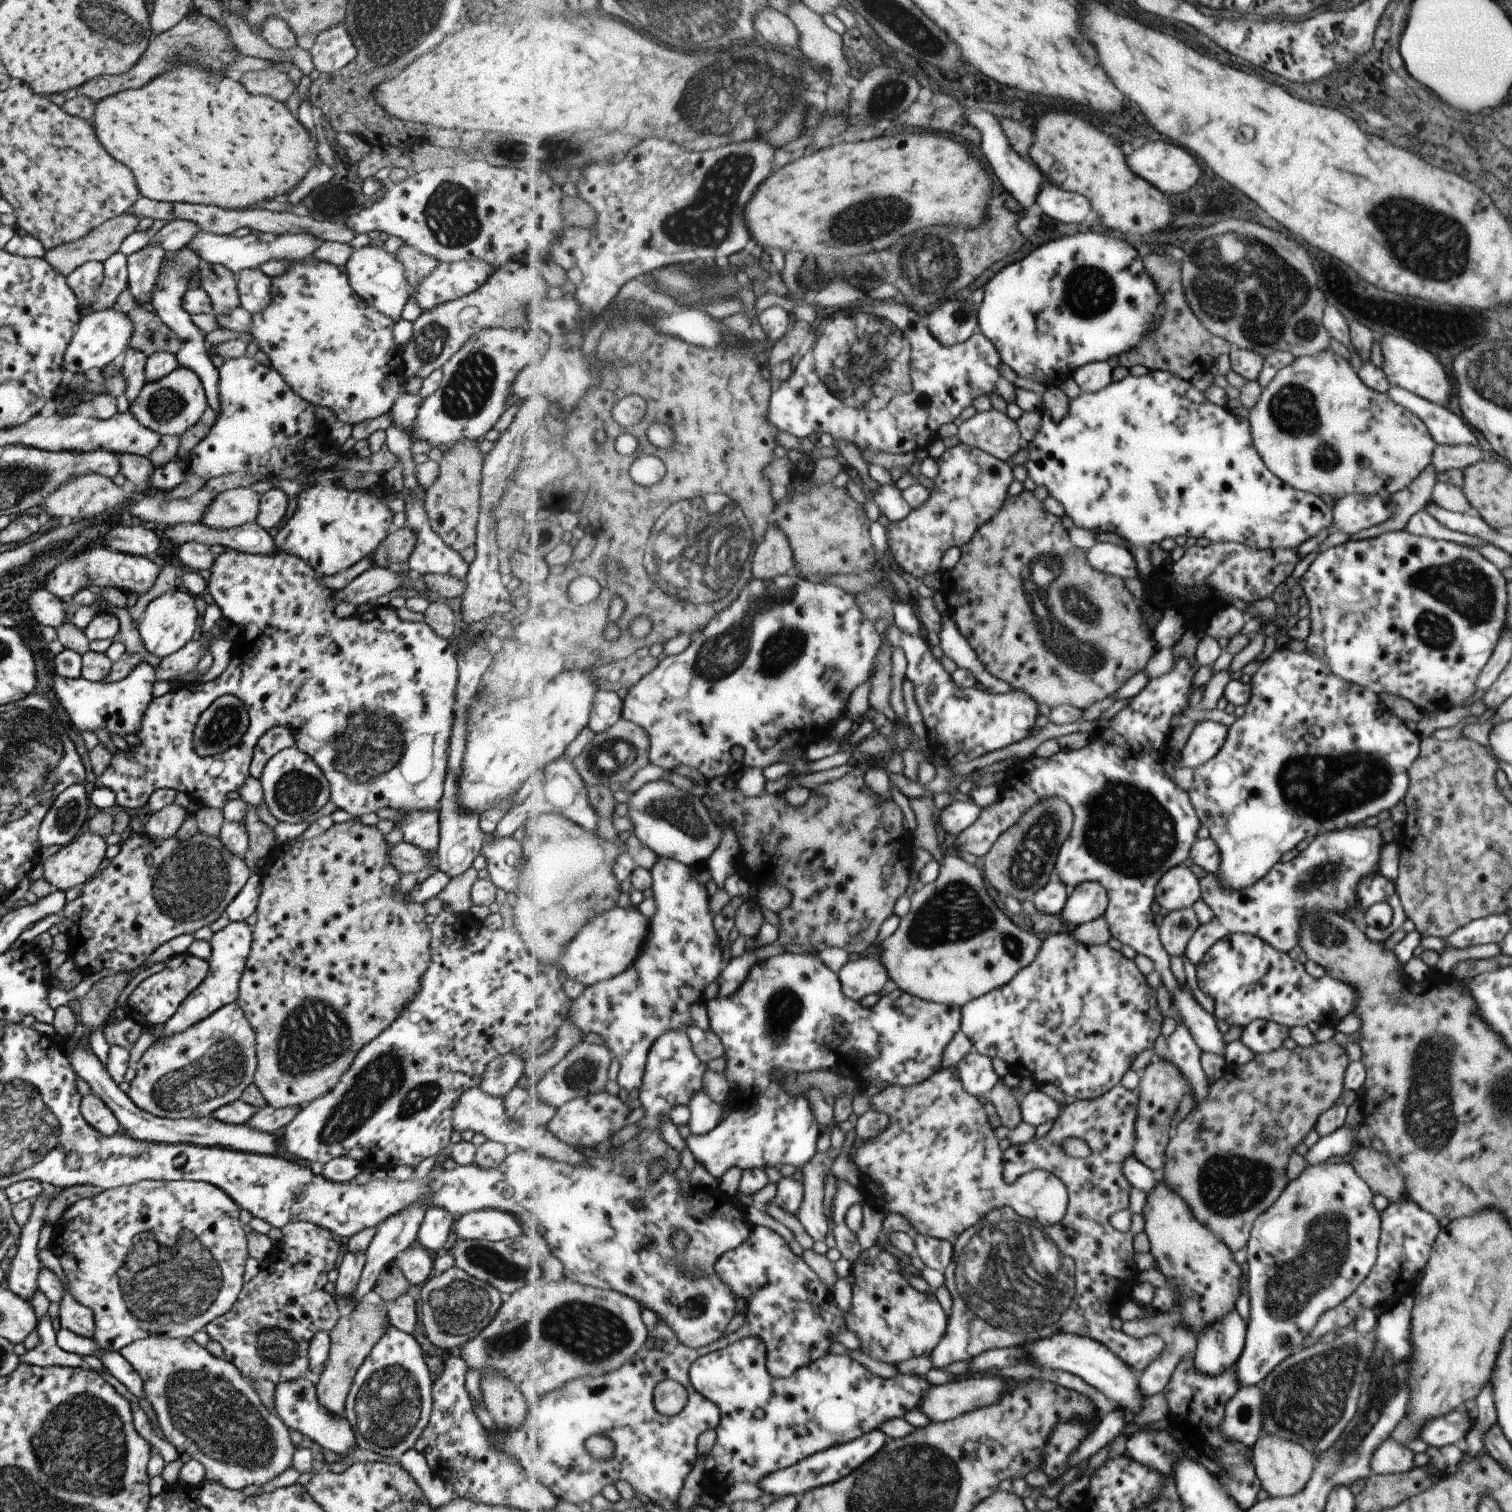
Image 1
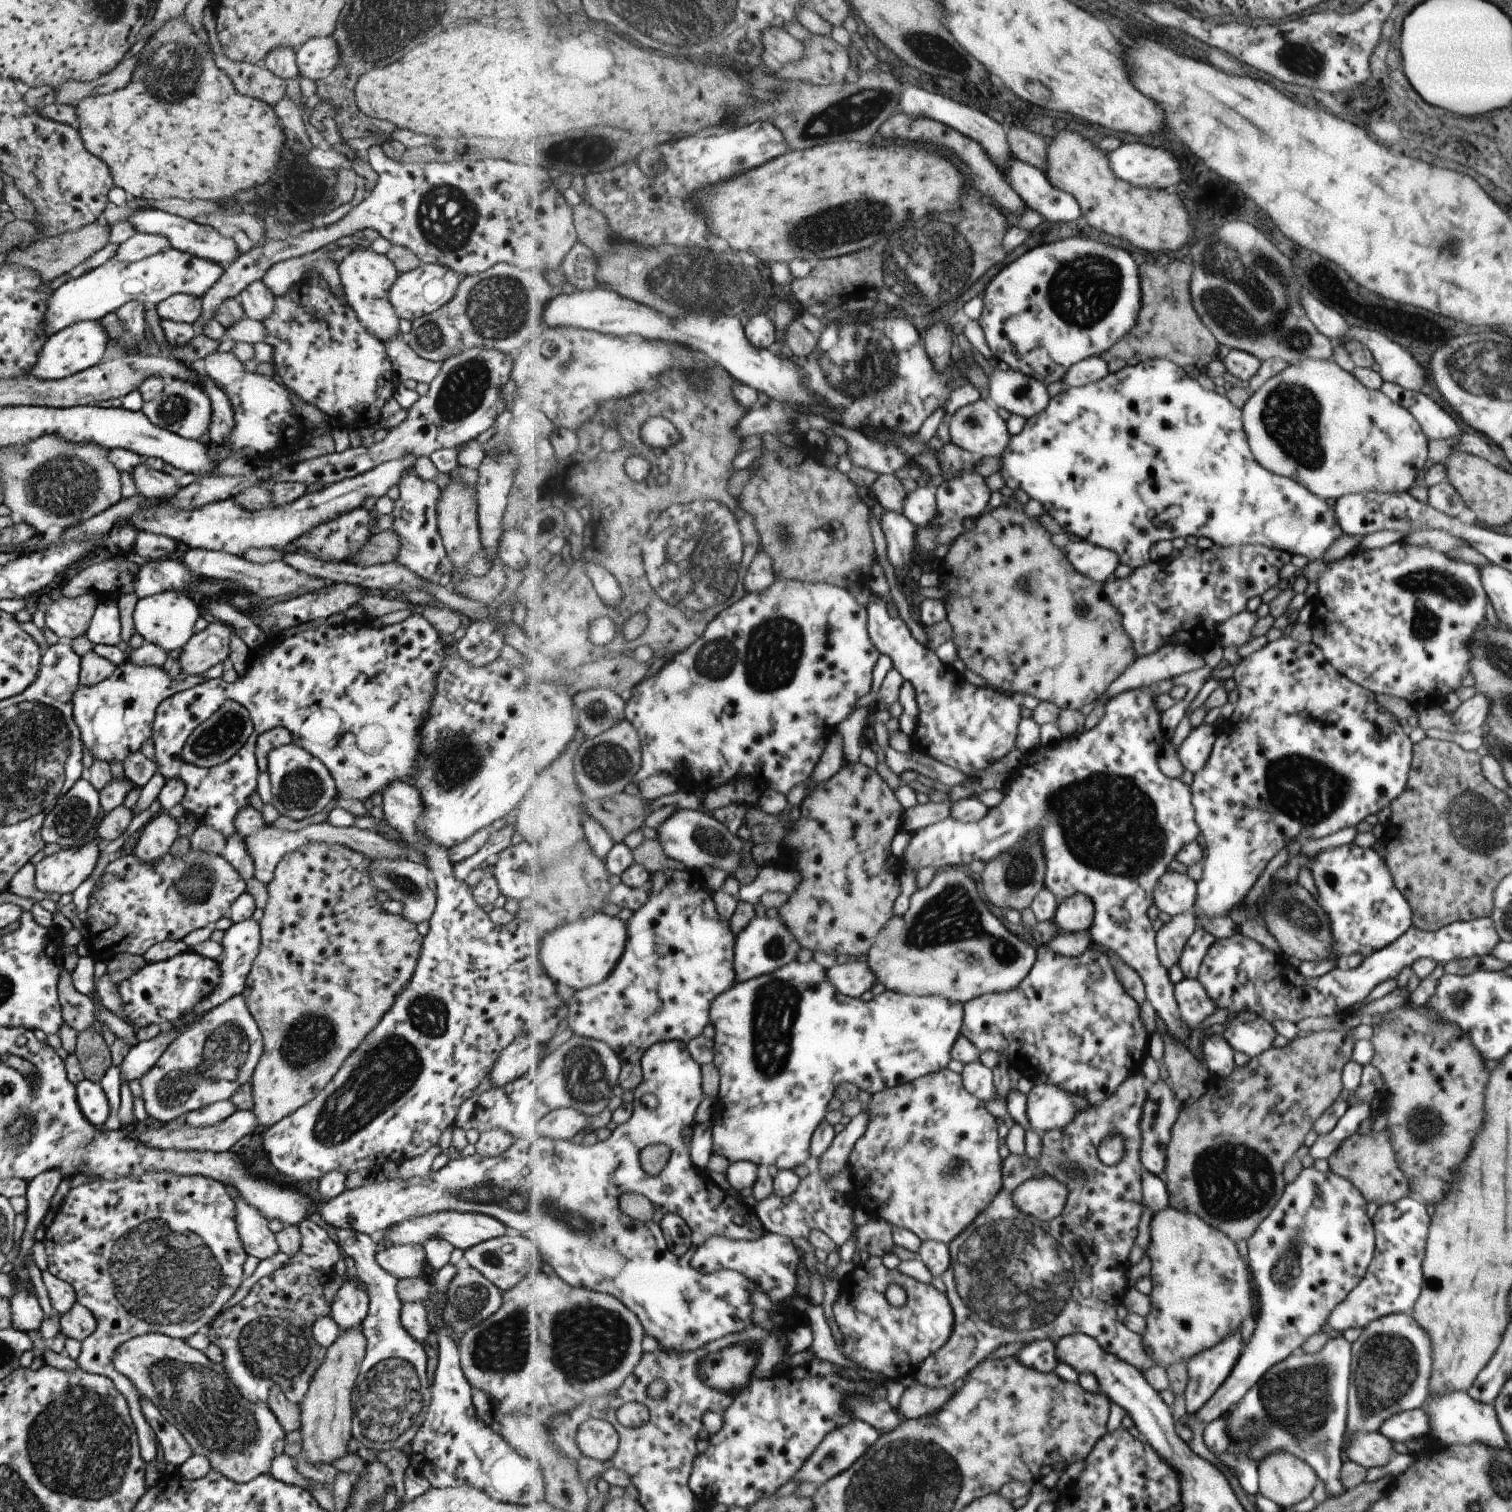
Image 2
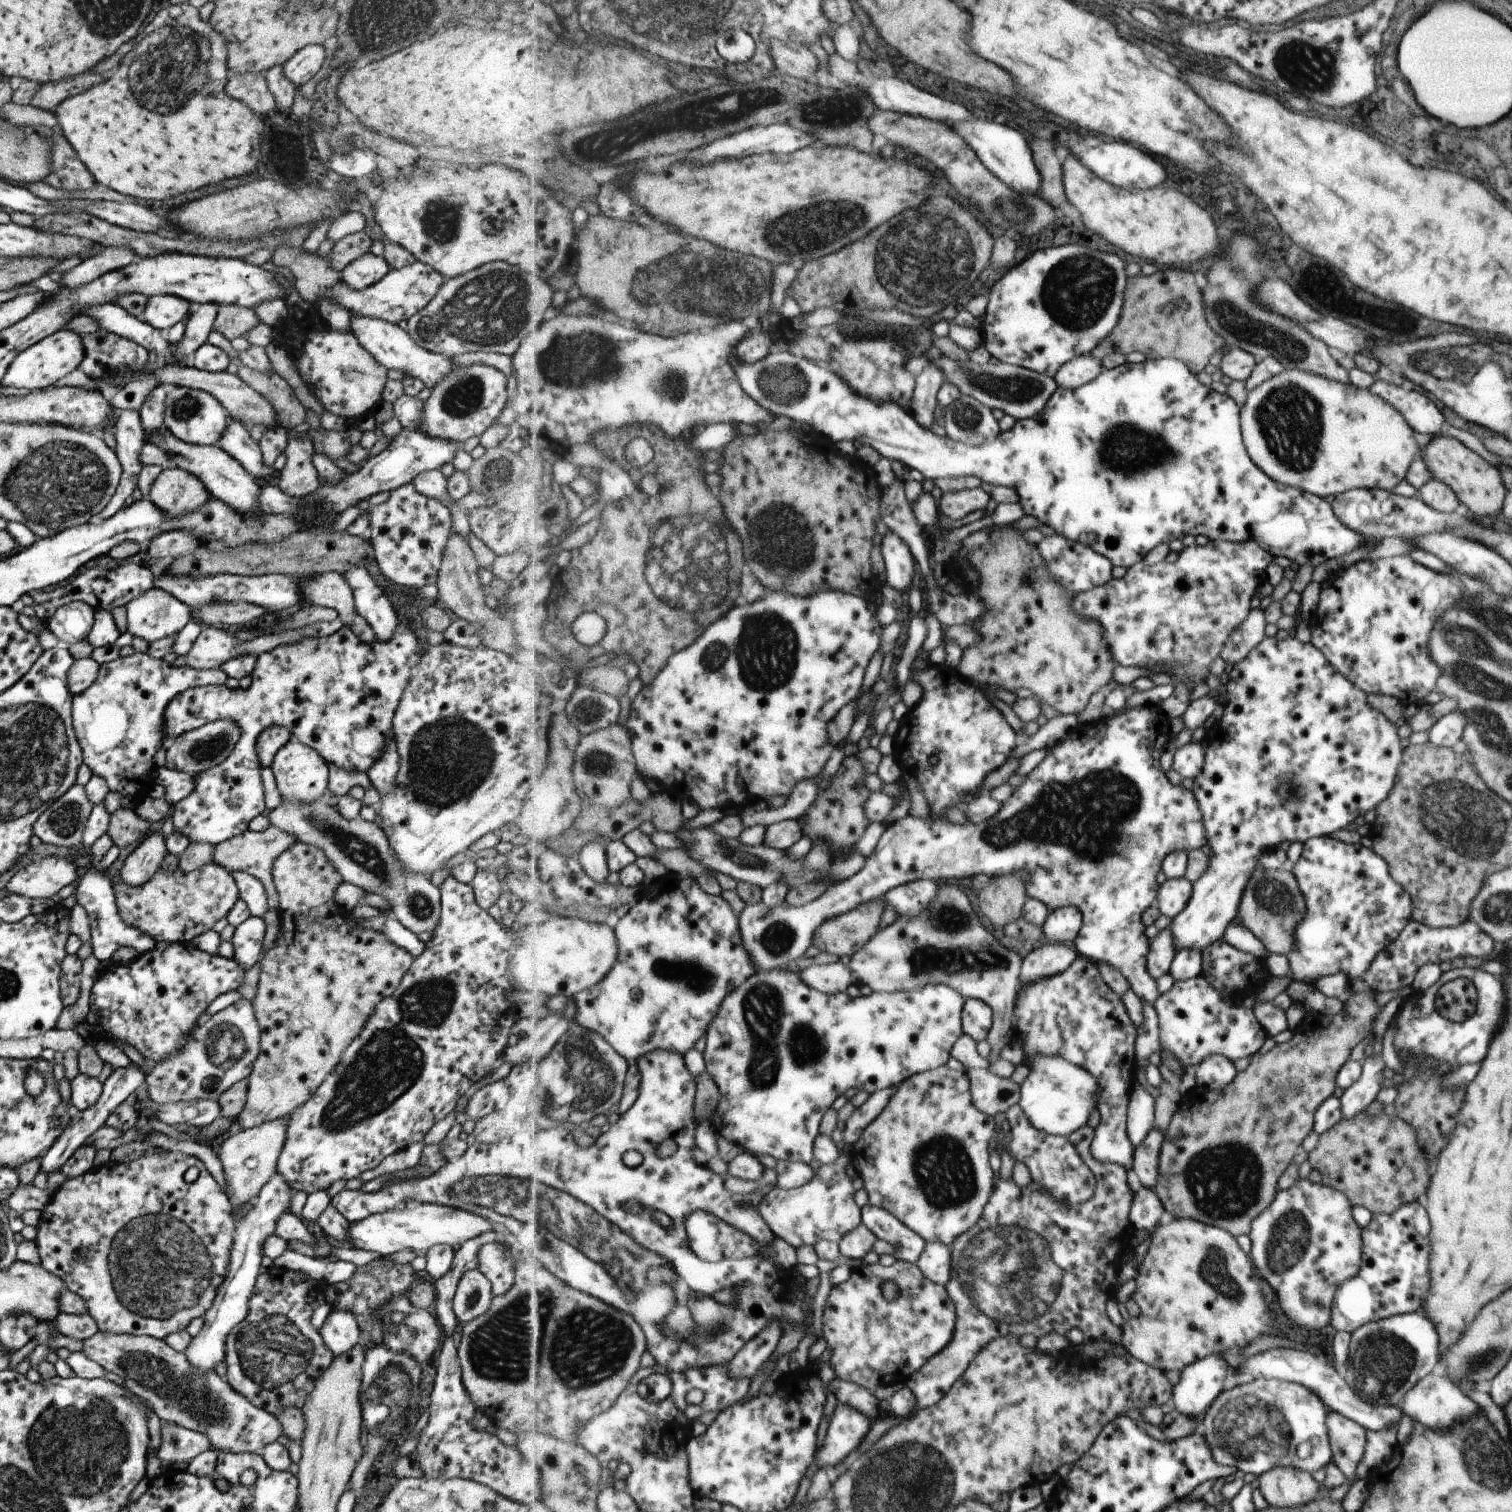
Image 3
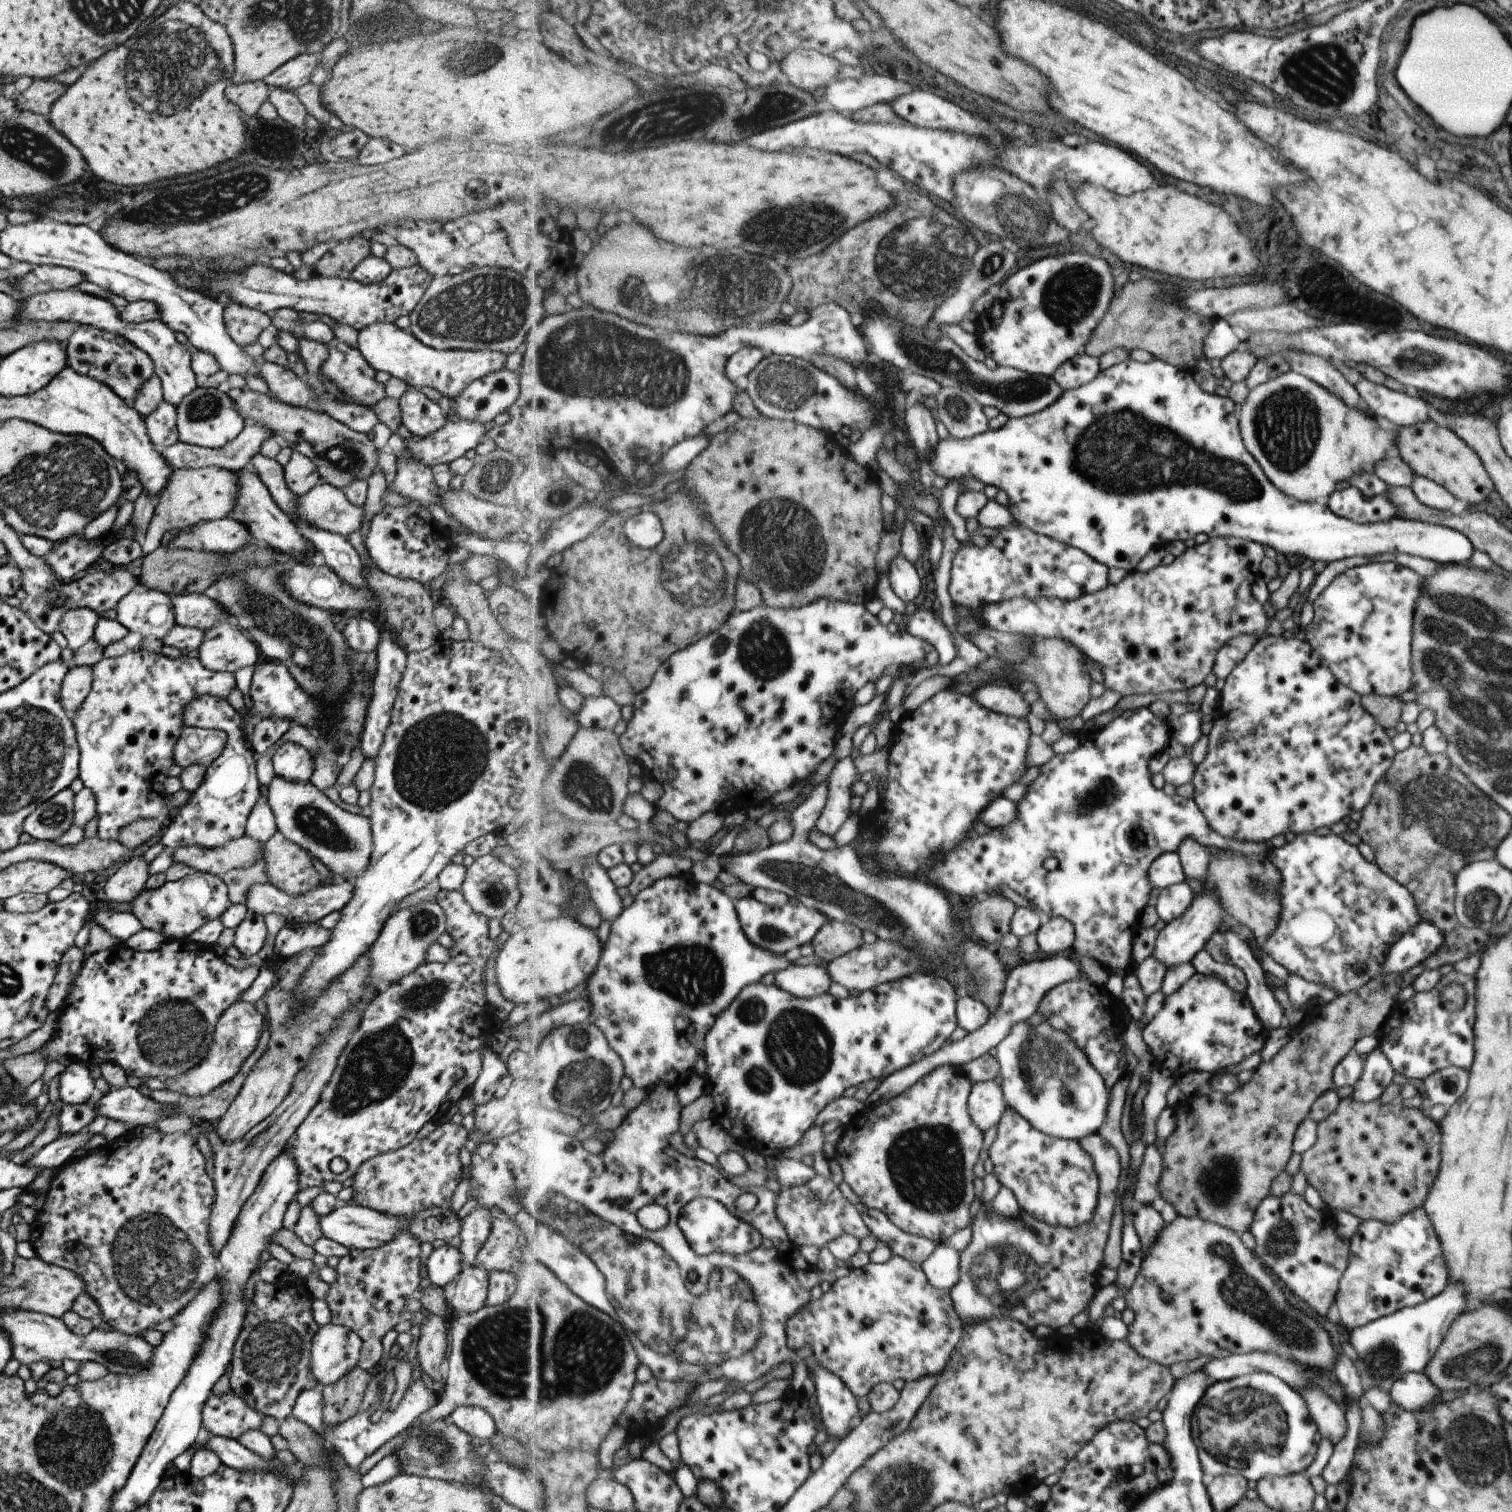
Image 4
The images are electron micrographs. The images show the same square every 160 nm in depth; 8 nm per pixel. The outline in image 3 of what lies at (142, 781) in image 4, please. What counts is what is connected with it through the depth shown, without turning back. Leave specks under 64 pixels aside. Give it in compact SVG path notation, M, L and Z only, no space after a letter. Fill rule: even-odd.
M135 652L131 654L131 656L127 657L118 657L116 660L112 662L101 664L98 669L97 679L89 686L84 692L80 694L73 695L71 700L71 711L70 716L72 719L72 728L74 731L74 736L78 746L80 747L82 753L82 763L87 766L91 770L92 775L99 776L106 781L107 787L110 792L118 792L122 797L120 799L120 807L133 807L141 798L146 796L146 792L148 791L148 786L151 786L153 782L156 782L155 778L155 770L156 766L152 762L152 757L155 752L160 749L165 749L163 744L163 739L165 736L163 735L163 714L167 704L182 691L188 690L192 687L199 687L202 685L223 685L226 680L226 675L220 669L206 669L203 671L197 671L193 668L187 667L184 665L183 667L175 668L167 663L165 663L162 659L153 659L150 658L146 653ZM105 833L99 837L98 840L93 842L93 845L89 848L91 857L90 865L88 868L81 871L79 879L74 884L75 891L73 893L76 904L83 908L85 913L87 913L89 929L91 932L91 940L89 944L92 948L93 956L95 956L99 961L110 959L113 952L122 947L133 948L137 953L141 954L154 950L156 945L151 938L148 938L146 935L139 934L135 928L126 926L121 921L115 907L112 886L110 885L106 872L93 869L111 846L114 845Z

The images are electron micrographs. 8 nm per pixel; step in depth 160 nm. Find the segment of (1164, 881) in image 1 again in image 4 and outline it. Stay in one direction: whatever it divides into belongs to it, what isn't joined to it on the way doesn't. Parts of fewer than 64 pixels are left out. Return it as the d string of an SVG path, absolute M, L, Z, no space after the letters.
M1181 882L1163 889L1156 903L1156 912L1166 924L1180 919L1193 906L1193 888L1187 882Z

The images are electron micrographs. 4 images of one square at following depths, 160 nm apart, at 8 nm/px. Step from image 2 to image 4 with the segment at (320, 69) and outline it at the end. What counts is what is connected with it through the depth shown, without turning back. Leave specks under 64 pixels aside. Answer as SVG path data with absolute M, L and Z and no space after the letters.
M299 54L299 56L285 62L271 74L262 79L263 84L271 88L281 88L295 92L301 86L310 83L309 78L319 64L317 54Z

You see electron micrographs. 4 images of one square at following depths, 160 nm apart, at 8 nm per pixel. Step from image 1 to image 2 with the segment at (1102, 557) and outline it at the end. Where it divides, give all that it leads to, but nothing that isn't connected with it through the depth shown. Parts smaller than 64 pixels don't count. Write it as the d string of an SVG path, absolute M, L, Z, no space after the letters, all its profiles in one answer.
M1087 541L1069 542L1062 549L1077 572L1104 585L1113 578L1115 570L1121 565L1117 552Z

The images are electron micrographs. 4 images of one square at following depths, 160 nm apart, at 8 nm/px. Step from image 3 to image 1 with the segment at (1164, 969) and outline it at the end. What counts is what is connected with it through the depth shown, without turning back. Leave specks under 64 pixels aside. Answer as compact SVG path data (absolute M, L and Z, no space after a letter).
M1193 908L1169 913L1160 924L1160 938L1171 956L1186 955L1193 932L1199 927Z

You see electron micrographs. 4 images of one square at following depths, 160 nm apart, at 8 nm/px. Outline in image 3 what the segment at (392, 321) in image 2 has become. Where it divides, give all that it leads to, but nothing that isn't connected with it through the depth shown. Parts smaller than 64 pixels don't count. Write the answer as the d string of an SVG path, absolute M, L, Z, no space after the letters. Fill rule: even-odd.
M367 253L347 264L339 272L340 281L345 282L351 290L363 290L363 288L369 288L371 284L379 282L390 270L382 256ZM350 316L350 332L357 338L359 346L377 362L381 367L389 370L395 368L403 372L405 376L419 379L427 388L433 388L439 380L443 380L449 372L457 370L459 366L451 365L451 358L443 354L428 352L425 348L420 348L406 332L399 326L379 320L379 318L369 318L369 316Z

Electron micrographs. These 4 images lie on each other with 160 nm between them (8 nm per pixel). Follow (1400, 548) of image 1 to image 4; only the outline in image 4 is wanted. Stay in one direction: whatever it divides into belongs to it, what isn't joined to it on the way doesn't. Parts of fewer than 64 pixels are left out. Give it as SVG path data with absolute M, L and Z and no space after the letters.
M1395 561L1363 564L1341 572L1312 603L1312 620L1303 628L1307 644L1323 658L1336 680L1358 696L1399 697L1411 686L1411 628L1421 586L1419 574Z

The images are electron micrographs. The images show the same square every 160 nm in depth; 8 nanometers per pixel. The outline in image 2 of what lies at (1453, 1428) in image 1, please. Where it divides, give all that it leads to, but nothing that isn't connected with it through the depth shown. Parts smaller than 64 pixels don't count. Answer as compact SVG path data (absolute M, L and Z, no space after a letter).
M1420 1407L1389 1416L1387 1420L1381 1422L1377 1433L1385 1436L1389 1442L1403 1443L1413 1438L1428 1438L1427 1430L1429 1430L1429 1420Z

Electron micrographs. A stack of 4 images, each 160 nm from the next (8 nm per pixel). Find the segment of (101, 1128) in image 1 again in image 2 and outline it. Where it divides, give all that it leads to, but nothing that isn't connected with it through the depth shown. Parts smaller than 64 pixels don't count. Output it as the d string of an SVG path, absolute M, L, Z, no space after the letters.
M81 1080L74 1086L75 1098L81 1115L93 1126L99 1127L109 1116L109 1106L103 1088L97 1082Z

